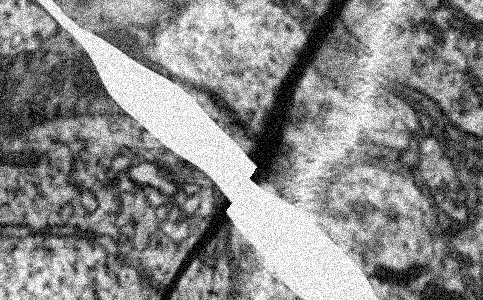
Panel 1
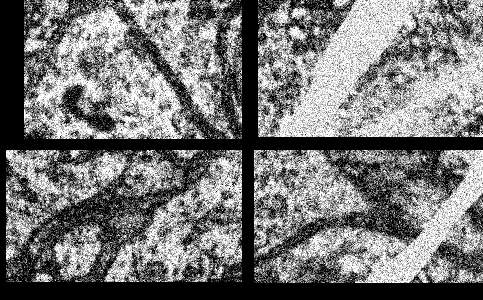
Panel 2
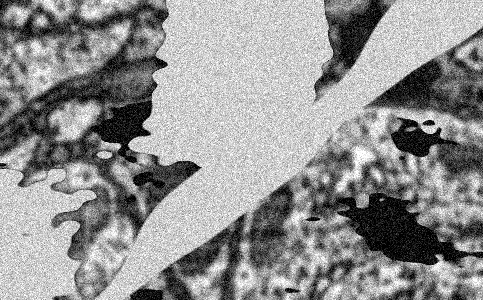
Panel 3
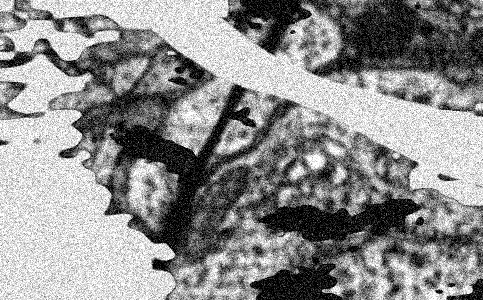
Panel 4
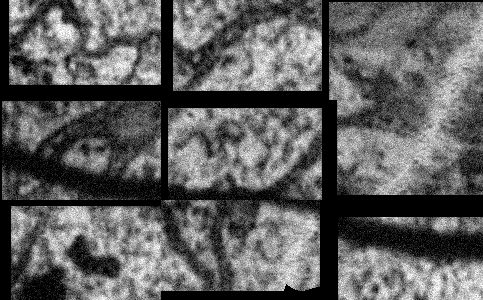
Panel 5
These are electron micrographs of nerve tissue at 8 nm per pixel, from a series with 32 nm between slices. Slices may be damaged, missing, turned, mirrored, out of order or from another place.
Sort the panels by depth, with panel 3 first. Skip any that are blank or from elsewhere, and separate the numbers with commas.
3, 4, 1, 5, 2

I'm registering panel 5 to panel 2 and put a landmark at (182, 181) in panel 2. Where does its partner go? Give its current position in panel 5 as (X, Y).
(192, 75)

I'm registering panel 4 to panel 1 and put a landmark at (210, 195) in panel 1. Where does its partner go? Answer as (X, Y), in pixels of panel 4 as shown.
(253, 182)

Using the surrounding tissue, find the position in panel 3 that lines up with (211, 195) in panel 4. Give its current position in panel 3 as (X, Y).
(265, 213)

